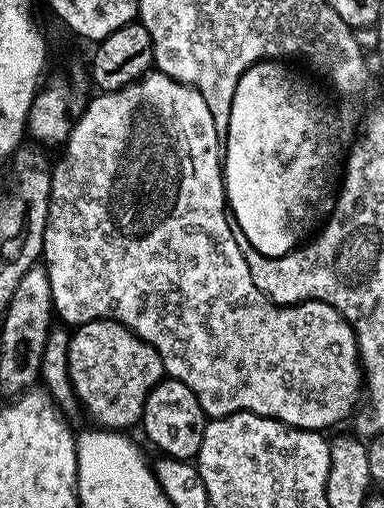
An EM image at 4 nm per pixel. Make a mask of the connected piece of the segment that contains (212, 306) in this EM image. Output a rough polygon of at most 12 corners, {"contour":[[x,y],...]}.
{"contour":[[158,72],[51,170],[54,313],[127,326],[208,419],[326,431],[365,386],[259,291],[221,131]]}

